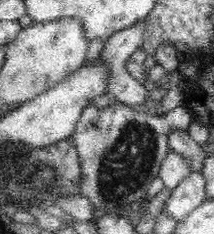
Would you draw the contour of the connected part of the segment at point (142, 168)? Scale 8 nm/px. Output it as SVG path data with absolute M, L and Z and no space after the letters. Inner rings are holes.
M119 102L96 108L86 107L72 134L86 174L82 195L96 206L96 218L105 214L118 214L126 208L142 205L148 196L152 180L159 176L160 166L169 152L168 132L178 122L186 129L193 118L193 110L186 104L164 117L150 114Z

